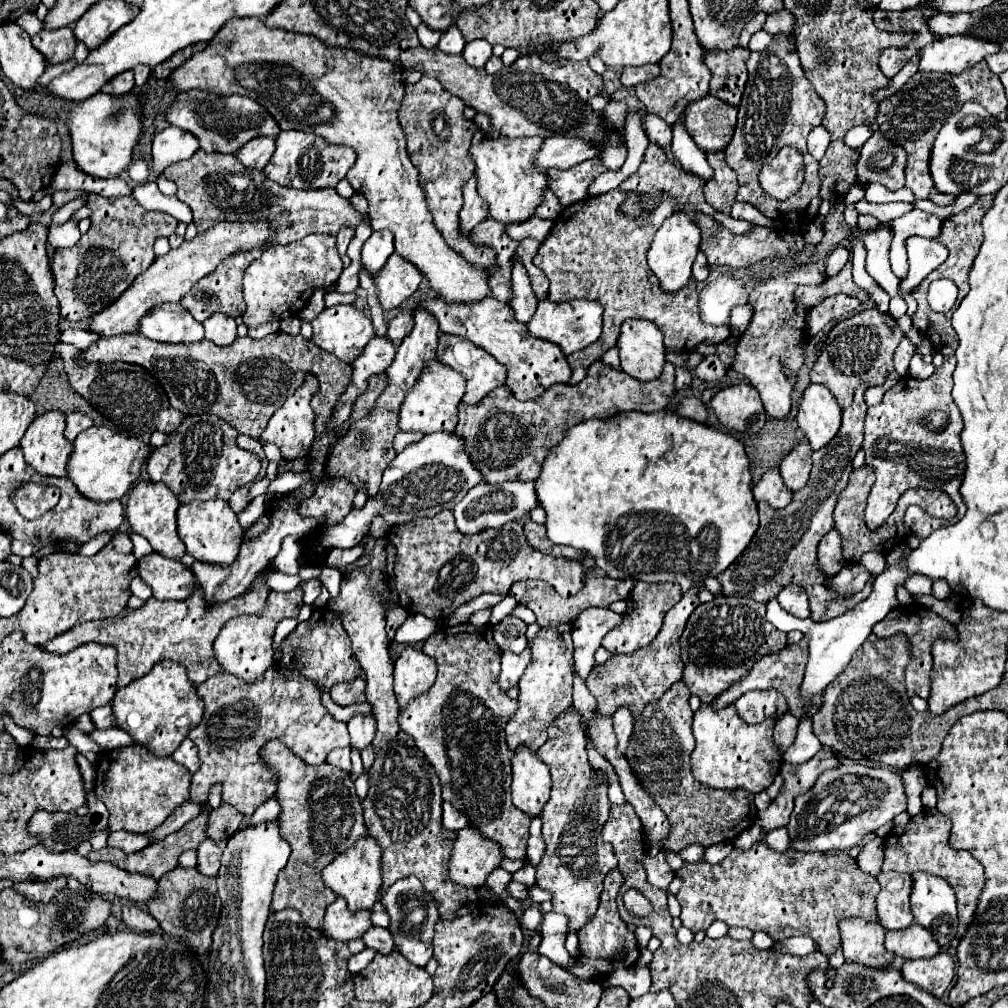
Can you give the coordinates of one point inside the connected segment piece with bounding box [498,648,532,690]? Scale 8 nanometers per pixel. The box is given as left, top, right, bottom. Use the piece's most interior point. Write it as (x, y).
(513, 665)

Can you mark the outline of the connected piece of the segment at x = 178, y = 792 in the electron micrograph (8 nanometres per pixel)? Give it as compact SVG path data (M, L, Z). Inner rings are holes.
M126 746L118 750L104 752L98 758L96 768L96 788L94 792L106 804L110 812L110 830L128 830L128 832L152 832L158 828L180 804L190 796L190 772L182 764L170 758L158 758L148 752L144 746Z

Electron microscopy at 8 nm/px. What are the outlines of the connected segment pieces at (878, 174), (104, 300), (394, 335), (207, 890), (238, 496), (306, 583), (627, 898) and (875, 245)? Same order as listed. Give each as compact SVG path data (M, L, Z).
M878 130L874 136L862 146L862 160L858 164L858 178L864 186L878 182L888 190L898 190L904 186L904 166L906 166L906 150L902 146L892 144L890 156L890 140L886 140Z
M88 194L86 206L92 210L90 230L74 248L54 250L50 266L56 284L54 294L60 302L60 316L74 322L82 322L106 308L106 304L112 304L128 284L154 262L154 240L170 236L178 226L166 212L146 212L132 196L108 200L98 194Z
M400 314L388 322L388 338L394 344L400 344L414 328L414 318L410 314Z
M174 868L158 880L158 898L148 902L148 912L160 922L166 936L178 938L196 954L206 954L212 944L212 932L220 918L220 896L216 892L216 878L202 876L196 868Z
M242 486L242 488L238 488L232 496L230 496L230 508L236 512L236 514L240 514L248 504L250 504L250 496L248 496L248 492L250 492L250 486Z
M302 580L300 582L300 588L304 592L304 604L312 606L314 600L320 596L320 580Z
M628 890L624 894L624 904L630 912L634 912L638 916L648 916L650 914L650 902L644 900L638 890Z
M880 228L880 230L870 232L870 234L854 234L854 236L862 238L866 250L868 250L868 256L866 256L866 270L868 270L868 274L892 298L894 296L902 296L900 280L890 270L890 260L888 260L888 250L890 250L890 242L892 242L890 232L886 232L884 228Z

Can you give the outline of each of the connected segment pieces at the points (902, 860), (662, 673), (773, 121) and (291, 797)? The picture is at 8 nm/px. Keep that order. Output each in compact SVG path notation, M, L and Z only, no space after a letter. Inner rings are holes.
M924 808L920 814L916 814L914 818L910 818L910 822L906 826L896 826L886 838L884 838L884 872L916 872L916 870L924 870L930 872L934 876L940 876L944 880L950 882L950 886L956 890L956 898L958 898L958 936L962 938L962 932L966 932L970 920L974 918L974 908L976 908L976 900L982 892L982 884L984 884L984 868L982 864L978 864L978 860L974 860L974 856L970 852L960 852L950 848L948 844L948 836L950 836L950 828L952 822L948 816L940 814L938 810L930 810Z
M692 586L688 592L682 594L680 602L666 612L662 630L656 634L656 638L648 646L644 646L642 650L638 650L630 656L614 654L606 664L592 668L590 676L586 678L586 684L588 684L590 692L596 696L598 712L602 716L612 716L616 712L616 708L620 708L620 706L628 706L634 712L634 716L638 716L650 700L656 700L674 682L682 680L684 664L680 660L678 638L686 626L686 620L690 618L694 608L700 604L698 590L700 590L698 586Z
M790 34L772 36L772 42L768 44L766 50L750 54L750 58L746 60L746 68L748 68L748 82L746 82L742 100L738 104L738 122L736 122L732 140L724 150L726 164L738 174L736 200L750 202L770 220L806 224L818 216L818 206L820 206L818 162L806 150L806 136L814 126L822 122L822 116L824 116L822 98L814 92L814 86L804 76L796 46ZM782 146L794 146L804 156L806 180L796 196L788 198L786 202L776 202L760 190L758 172L766 162L770 162L776 156L778 148Z
M272 740L262 748L262 758L274 774L278 774L278 802L282 806L280 832L290 844L292 854L276 880L272 910L296 908L310 928L322 930L324 912L336 900L336 894L324 886L320 872L340 852L354 846L360 836L366 836L360 798L356 796L354 780L346 772L330 768L330 764L308 766L294 756L282 742Z

